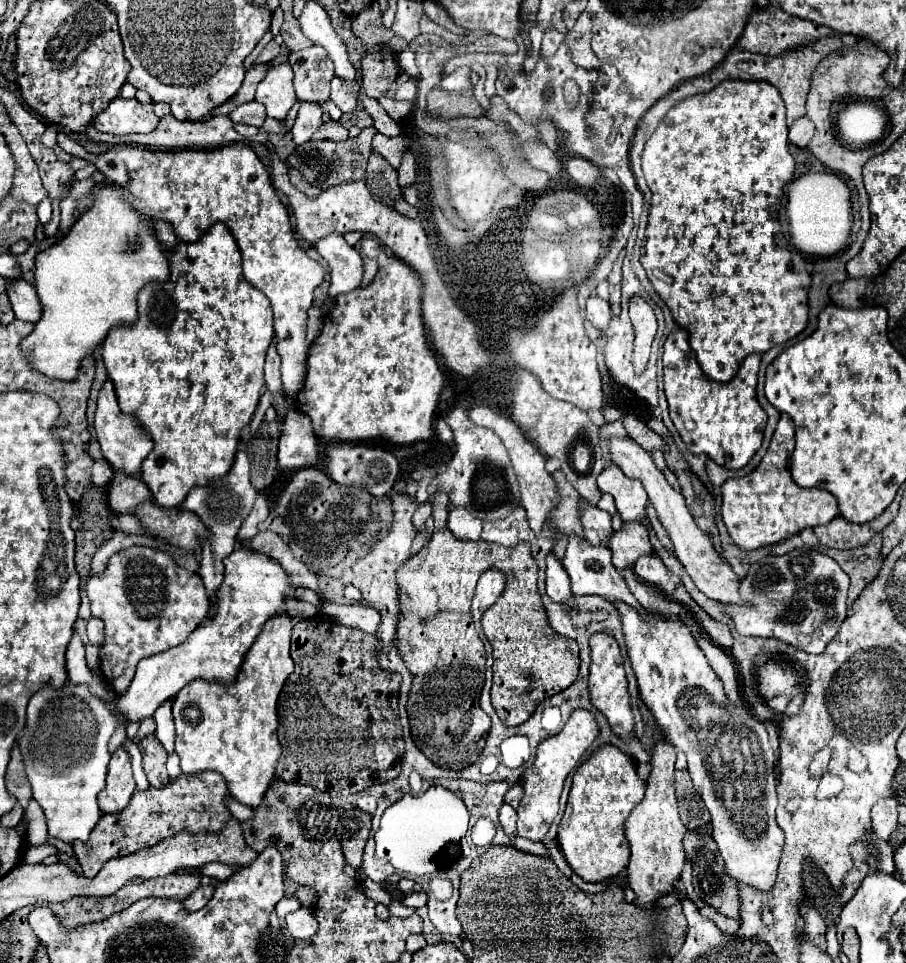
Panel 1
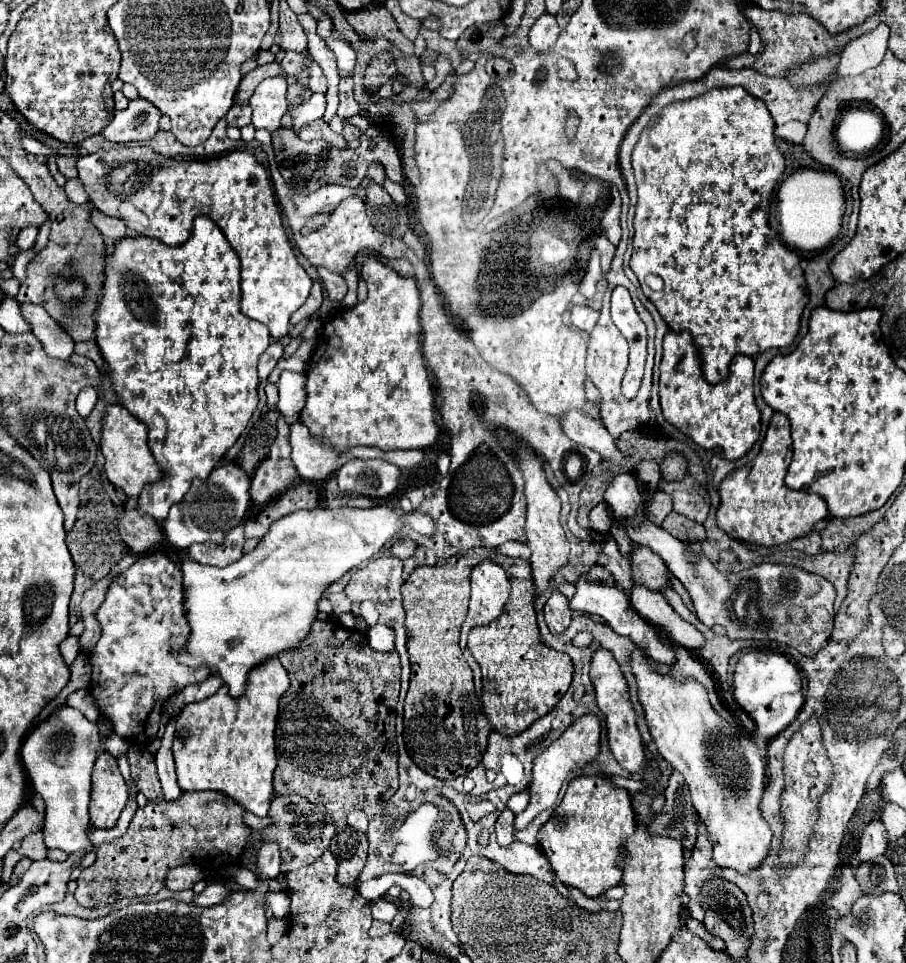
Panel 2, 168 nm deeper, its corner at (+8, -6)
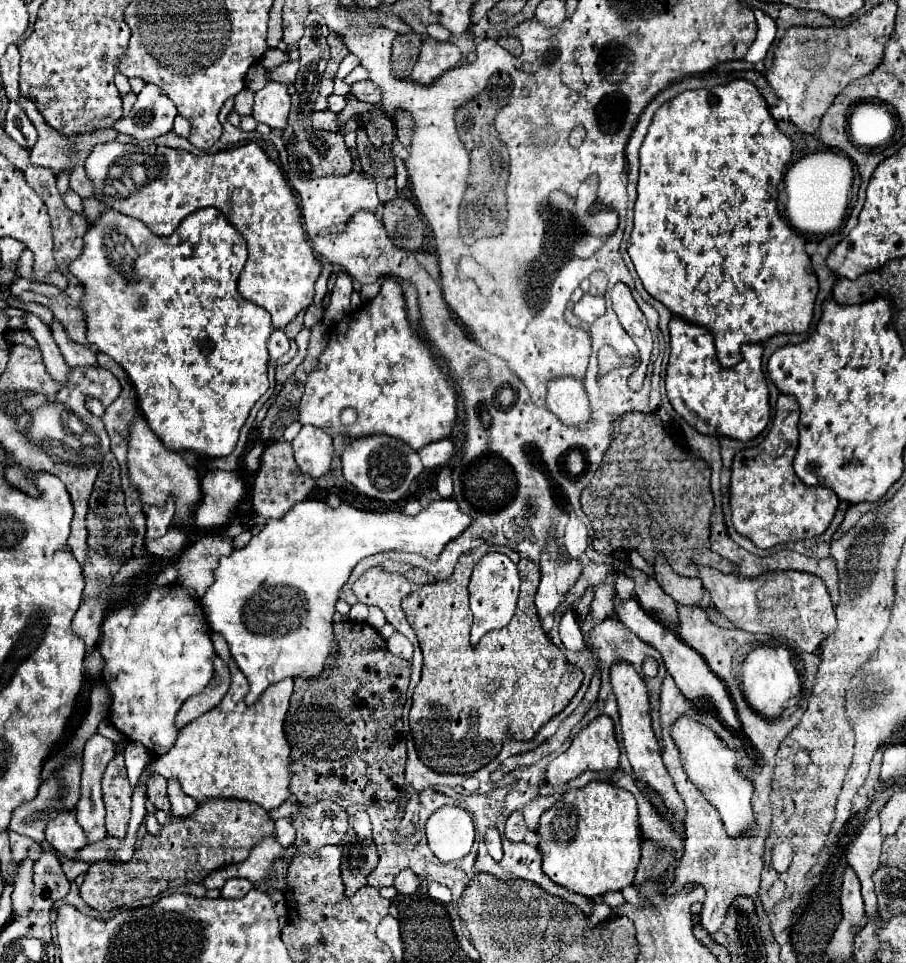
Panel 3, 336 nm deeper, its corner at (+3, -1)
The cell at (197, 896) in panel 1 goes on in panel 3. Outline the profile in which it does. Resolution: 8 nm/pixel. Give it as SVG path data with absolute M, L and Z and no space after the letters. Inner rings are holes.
M231 878L221 888L221 896L223 898L243 898L251 888L253 888L253 882L249 882L249 880L245 880L245 878Z

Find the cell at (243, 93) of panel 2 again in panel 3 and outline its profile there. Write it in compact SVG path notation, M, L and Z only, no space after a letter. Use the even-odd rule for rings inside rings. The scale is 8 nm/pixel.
M289 60L289 62L281 64L281 66L277 66L275 70L271 70L269 74L271 74L271 78L273 78L275 82L281 82L281 84L289 86L289 84L295 82L297 70L299 70L299 60Z

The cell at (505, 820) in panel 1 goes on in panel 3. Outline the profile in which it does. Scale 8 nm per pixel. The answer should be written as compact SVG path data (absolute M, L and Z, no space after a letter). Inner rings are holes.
M513 812L505 822L505 838L509 842L521 842L527 834L527 826L521 812Z

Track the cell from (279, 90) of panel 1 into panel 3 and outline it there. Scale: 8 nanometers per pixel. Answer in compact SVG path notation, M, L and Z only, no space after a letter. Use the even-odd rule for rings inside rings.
M269 82L263 90L255 92L253 118L267 124L273 130L285 130L291 108L291 96L285 84Z

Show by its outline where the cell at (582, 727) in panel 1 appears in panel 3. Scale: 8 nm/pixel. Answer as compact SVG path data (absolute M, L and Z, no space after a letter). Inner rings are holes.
M597 716L597 720L589 722L589 726L583 728L581 734L571 742L571 748L565 754L551 760L551 764L547 768L547 784L549 786L565 784L589 770L605 772L609 776L619 770L619 744L615 740L615 728L613 728L613 720L609 716Z

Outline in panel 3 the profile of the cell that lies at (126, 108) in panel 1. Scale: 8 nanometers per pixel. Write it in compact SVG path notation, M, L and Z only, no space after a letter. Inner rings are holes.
M145 84L129 116L117 120L113 128L135 140L151 140L171 132L175 116L177 106L157 86Z

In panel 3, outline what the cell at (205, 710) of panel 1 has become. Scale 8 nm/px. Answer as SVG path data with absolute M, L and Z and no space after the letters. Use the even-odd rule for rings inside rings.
M233 659L228 666L231 683L221 704L181 728L171 752L155 758L139 784L145 786L149 776L159 774L167 780L175 778L181 784L181 790L199 804L209 798L237 798L255 802L269 812L291 796L291 748L283 732L283 722L293 680L281 680L269 686L255 706L247 706L244 698L249 690L248 681Z

